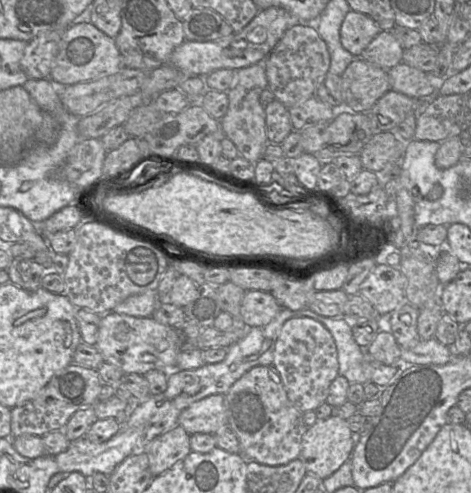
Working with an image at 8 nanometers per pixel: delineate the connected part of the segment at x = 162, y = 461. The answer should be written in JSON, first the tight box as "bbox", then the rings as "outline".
{"bbox":[144,425,191,477],"outline":[[[178,425],[152,439],[145,446],[144,453],[147,454],[151,472],[156,477],[185,458],[191,451],[190,434]]]}

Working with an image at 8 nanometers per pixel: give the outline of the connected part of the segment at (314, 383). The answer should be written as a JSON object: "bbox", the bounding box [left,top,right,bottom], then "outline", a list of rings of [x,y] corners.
{"bbox":[272,317,339,412],"outline":[[[309,317],[288,319],[276,340],[272,365],[278,371],[289,400],[301,412],[326,402],[332,381],[339,375],[337,347],[330,331]]]}

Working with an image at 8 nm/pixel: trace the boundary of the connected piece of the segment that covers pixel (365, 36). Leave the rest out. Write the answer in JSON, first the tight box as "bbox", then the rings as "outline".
{"bbox":[340,9,380,57],"outline":[[[350,9],[341,25],[340,40],[346,50],[359,57],[380,31],[380,26],[370,16]]]}

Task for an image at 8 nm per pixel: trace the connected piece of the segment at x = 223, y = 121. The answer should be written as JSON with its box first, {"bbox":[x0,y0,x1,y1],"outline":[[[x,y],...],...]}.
{"bbox":[219,60,268,163],"outline":[[[265,60],[237,69],[237,84],[227,92],[227,113],[219,120],[225,137],[235,144],[239,155],[251,163],[263,158],[268,144],[265,108],[259,100],[261,92],[268,87]]]}

